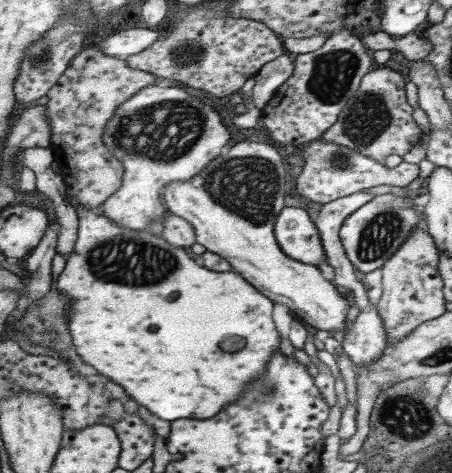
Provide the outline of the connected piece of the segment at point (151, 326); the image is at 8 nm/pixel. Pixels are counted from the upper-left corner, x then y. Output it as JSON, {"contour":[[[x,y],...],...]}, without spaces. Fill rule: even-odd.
{"contour":[[[85,206],[79,208],[79,216],[81,226],[85,224],[89,228],[83,240],[91,242],[91,256],[89,246],[83,254],[71,252],[58,278],[58,286],[75,300],[69,318],[73,318],[73,342],[77,352],[87,364],[97,368],[99,374],[123,384],[125,392],[139,404],[147,406],[159,418],[173,422],[217,416],[223,406],[233,404],[241,396],[249,380],[268,372],[268,364],[272,356],[279,353],[281,344],[273,299],[238,272],[215,272],[199,266],[184,247],[169,244],[159,235],[146,230],[129,230]],[[123,266],[131,272],[123,272]],[[171,294],[179,294],[177,300],[169,300]]]}

